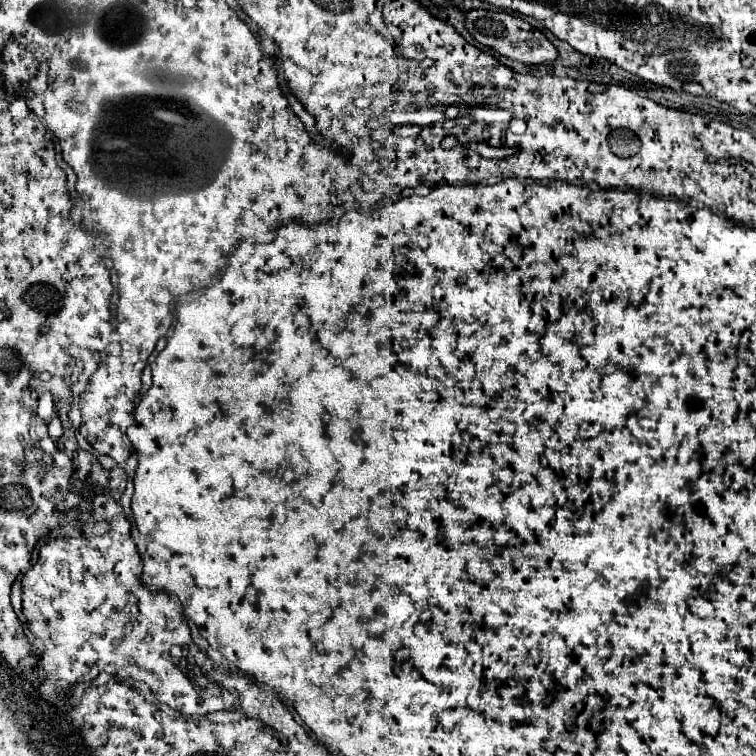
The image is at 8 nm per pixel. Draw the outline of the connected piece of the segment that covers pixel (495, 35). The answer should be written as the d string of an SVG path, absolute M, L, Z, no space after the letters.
M472 10L466 16L466 28L468 32L484 46L496 50L498 54L522 62L522 64L542 64L552 62L558 58L556 46L546 38L546 34L538 28L532 28L524 18L506 14L506 12L494 12L494 10Z

